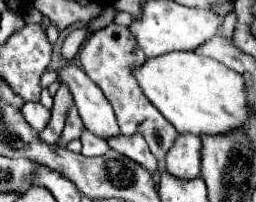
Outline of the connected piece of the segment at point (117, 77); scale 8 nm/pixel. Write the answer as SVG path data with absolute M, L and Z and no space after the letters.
M111 23L109 27L89 35L79 51L79 61L81 61L83 71L89 75L89 79L103 91L103 95L111 103L111 107L117 115L121 133L123 135L135 135L135 133L143 135L145 141L149 143L149 151L155 155L155 159L159 161L159 167L161 167L165 163L167 151L173 147L173 143L177 139L177 131L173 131L173 125L153 107L153 103L149 103L149 99L145 99L137 79L133 77L133 69L145 63L145 53L137 45L137 39L131 33L131 29Z

